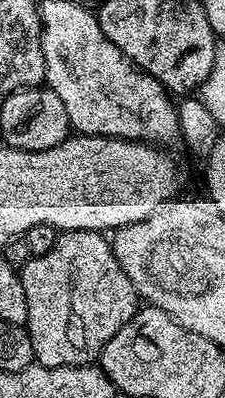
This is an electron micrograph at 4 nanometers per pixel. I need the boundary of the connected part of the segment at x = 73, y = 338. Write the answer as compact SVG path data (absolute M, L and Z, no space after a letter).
M101 231L58 232L53 241L53 249L49 249L49 253L33 255L31 260L21 268L19 276L21 277L21 285L25 285L25 302L29 305L29 317L25 326L33 341L35 363L40 367L85 367L94 364L98 360L99 354L105 349L105 345L109 345L109 341L113 341L113 333L117 333L117 329L126 325L141 306L141 300L135 292L133 281L129 281L129 277L125 277L125 269L121 269L117 257L113 253L110 238Z

